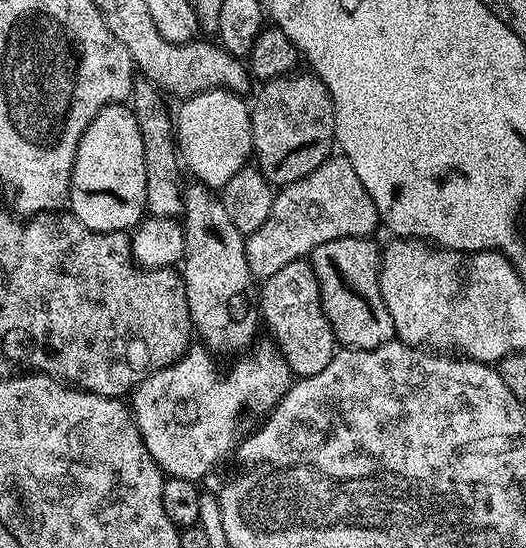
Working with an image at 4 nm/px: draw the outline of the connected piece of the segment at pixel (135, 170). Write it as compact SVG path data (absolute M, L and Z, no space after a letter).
M129 104L105 105L88 123L72 167L68 209L97 233L126 233L142 221L146 213L144 139L140 139L138 120Z

